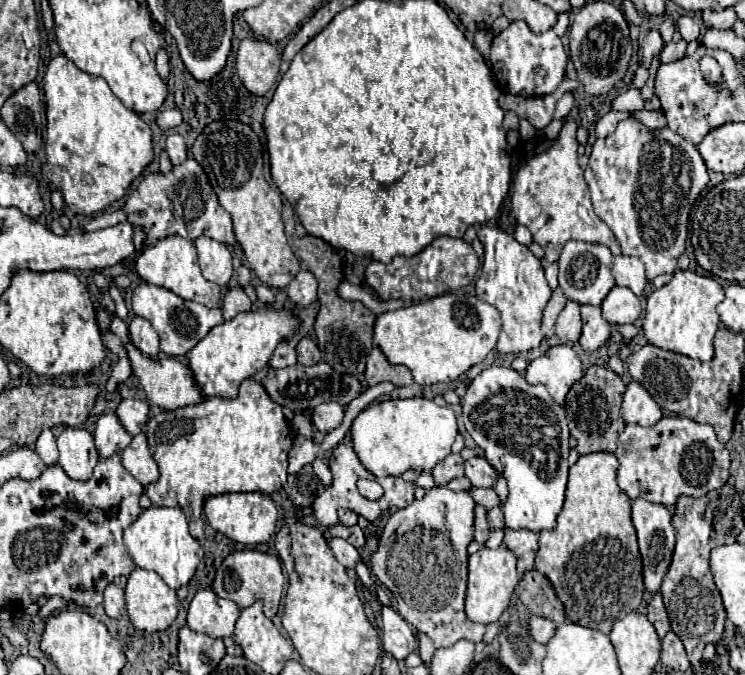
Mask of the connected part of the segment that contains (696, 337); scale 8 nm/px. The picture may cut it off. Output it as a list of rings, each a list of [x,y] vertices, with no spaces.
[[[676,271],[672,281],[648,295],[644,315],[644,335],[650,345],[674,351],[698,361],[712,361],[714,335],[720,325],[716,305],[724,299],[722,285],[714,277],[696,275],[692,271]]]

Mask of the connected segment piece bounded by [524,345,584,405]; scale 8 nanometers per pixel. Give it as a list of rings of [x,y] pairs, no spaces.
[[[570,345],[550,347],[548,353],[534,359],[524,373],[528,383],[542,383],[558,405],[564,405],[566,393],[582,375],[582,363]]]

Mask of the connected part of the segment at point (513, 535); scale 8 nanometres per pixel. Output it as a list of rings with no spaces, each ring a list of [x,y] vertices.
[[[504,529],[504,547],[508,547],[518,557],[518,573],[526,573],[534,567],[538,553],[538,535],[528,529]]]

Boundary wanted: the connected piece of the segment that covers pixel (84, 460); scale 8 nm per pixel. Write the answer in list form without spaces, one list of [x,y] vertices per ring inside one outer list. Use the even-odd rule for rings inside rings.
[[[66,427],[58,435],[58,451],[60,467],[66,471],[68,477],[78,481],[90,479],[92,469],[100,459],[94,445],[94,437],[86,429],[76,427]]]

